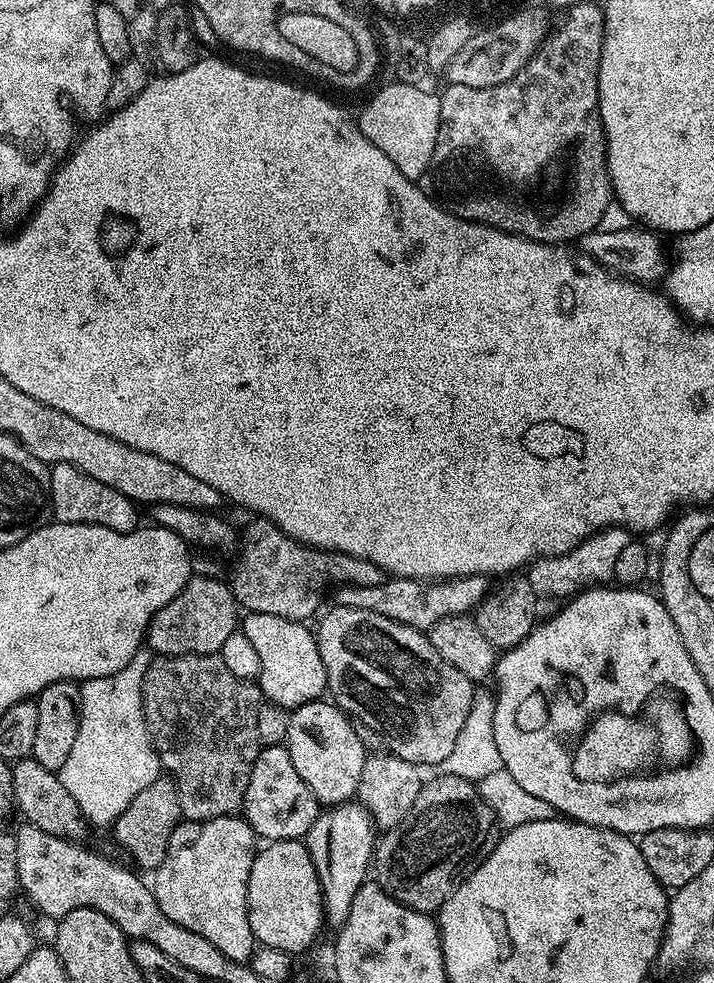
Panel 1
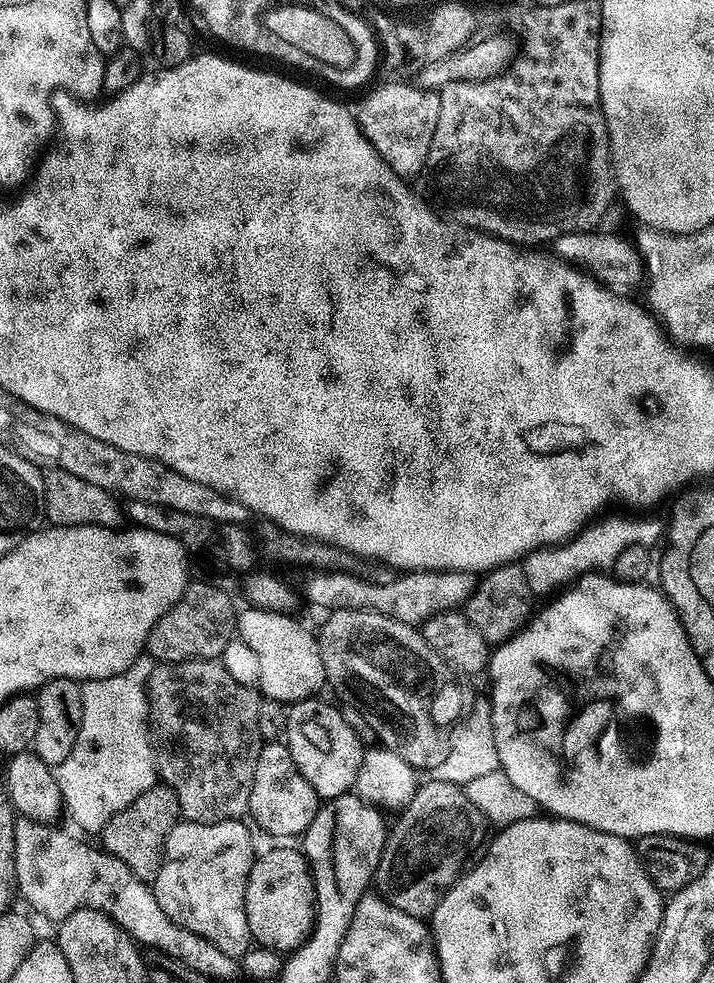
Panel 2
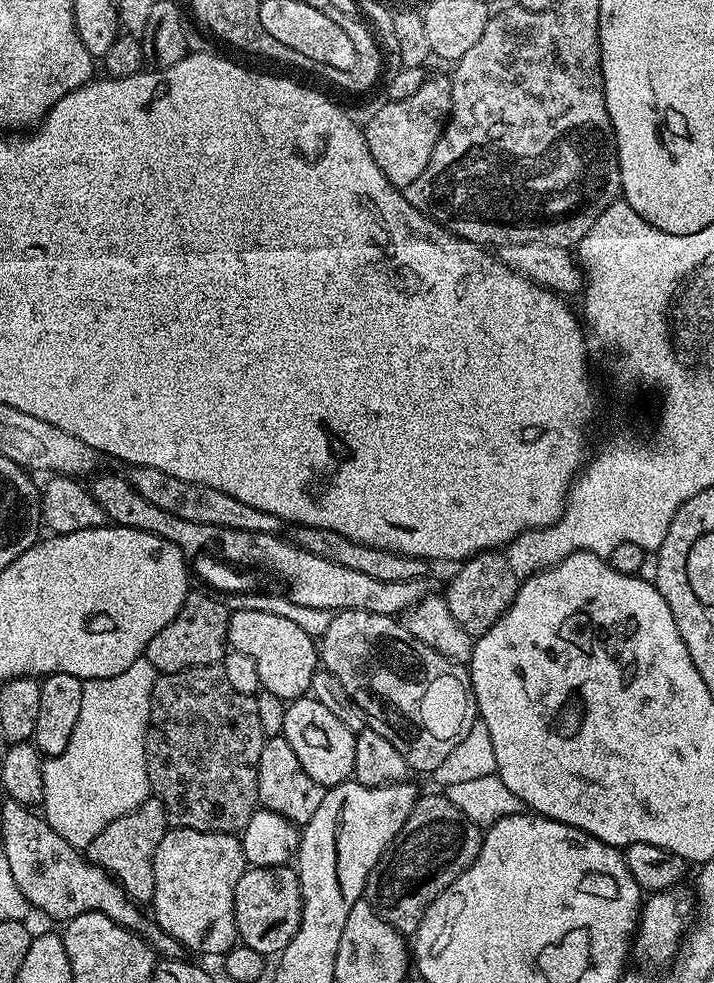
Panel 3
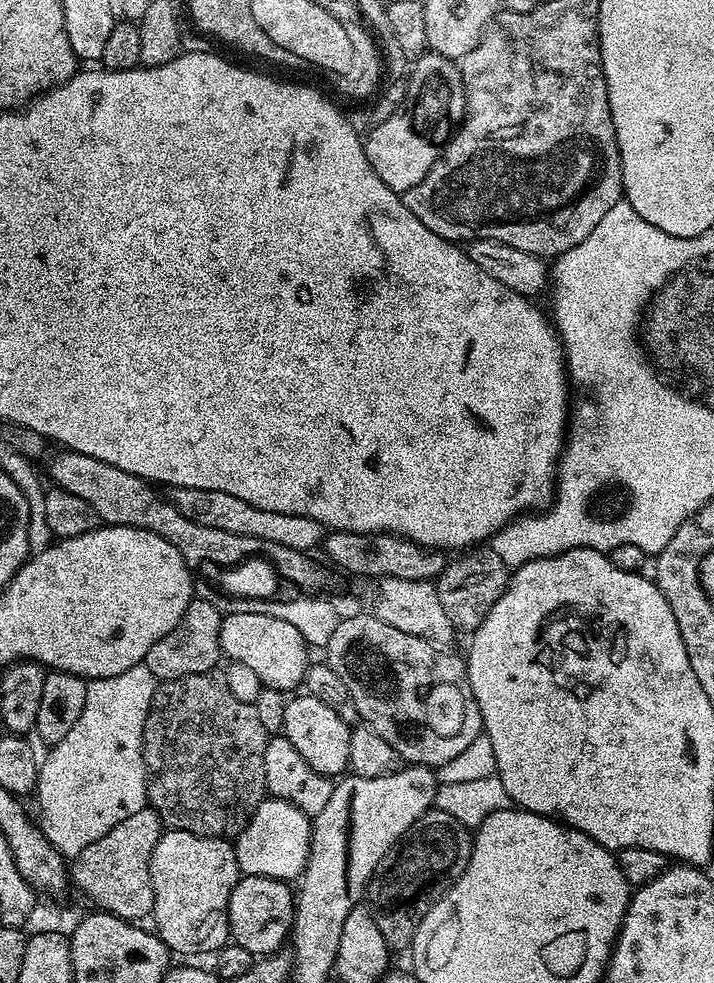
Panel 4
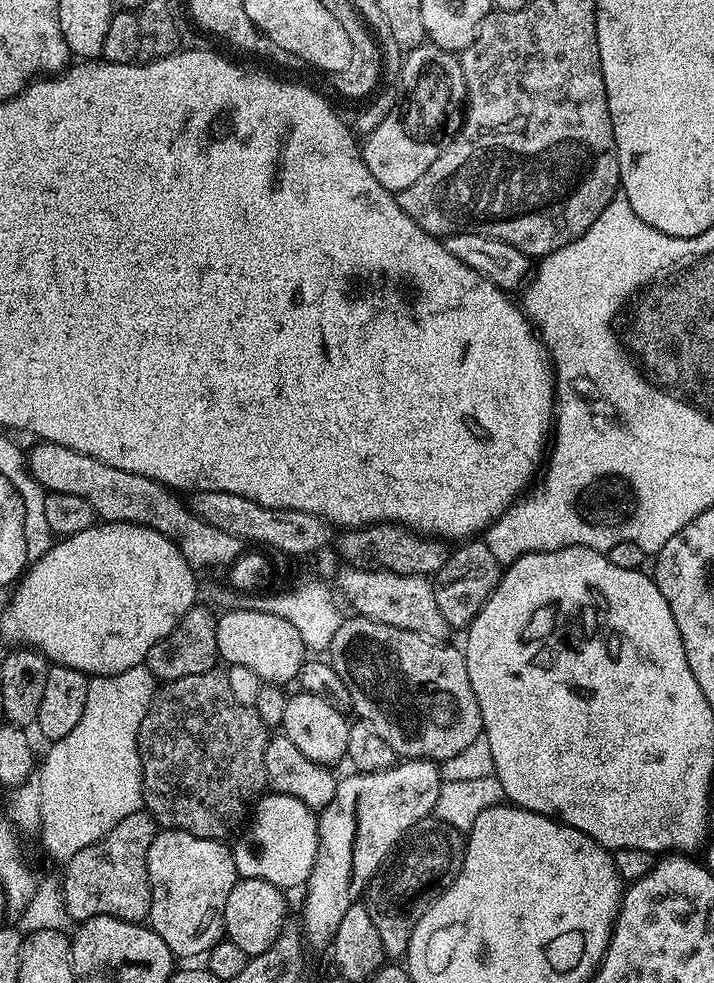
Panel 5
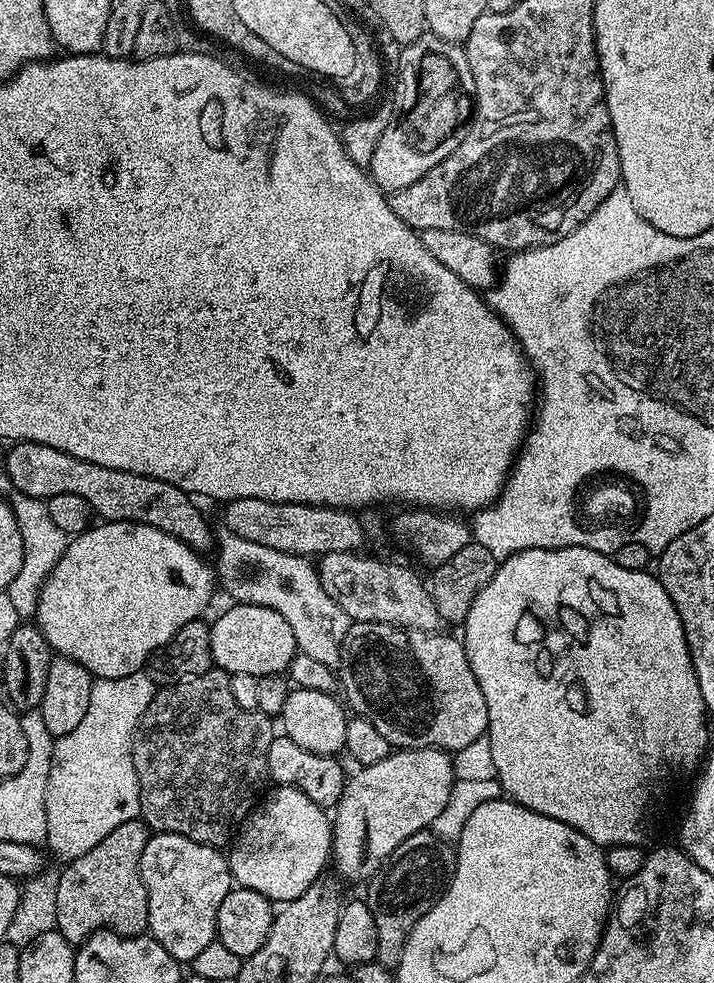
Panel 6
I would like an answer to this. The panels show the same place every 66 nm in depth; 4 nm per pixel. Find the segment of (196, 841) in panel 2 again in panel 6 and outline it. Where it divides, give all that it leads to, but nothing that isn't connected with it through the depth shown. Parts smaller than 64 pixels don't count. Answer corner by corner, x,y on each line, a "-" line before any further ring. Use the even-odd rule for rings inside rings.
158,832
149,835
146,850
142,850
140,873
148,895
150,935
176,960
191,962
198,958
198,953
216,939
218,906
234,887
227,855
185,836

